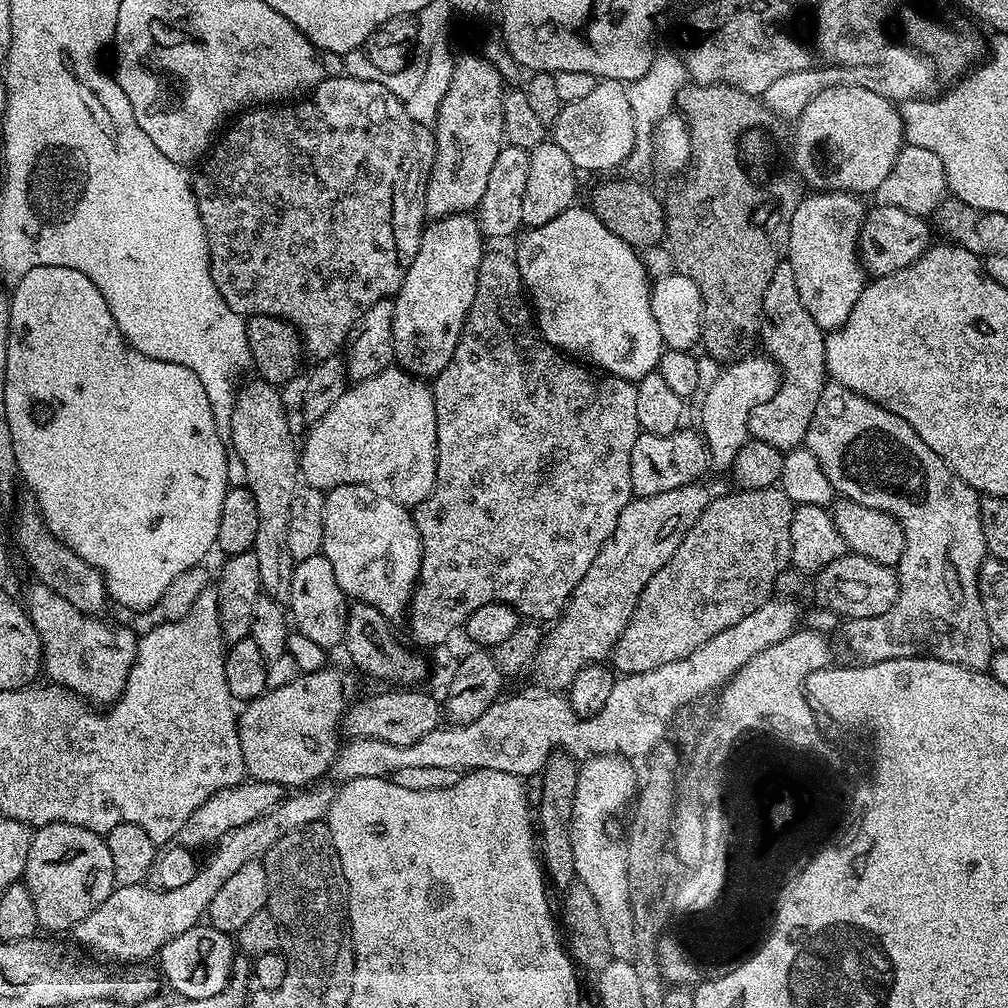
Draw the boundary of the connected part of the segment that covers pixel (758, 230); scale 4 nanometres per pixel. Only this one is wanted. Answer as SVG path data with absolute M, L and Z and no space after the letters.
M692 82L680 89L676 108L688 123L692 159L687 173L688 184L674 189L662 200L666 247L672 255L673 269L679 275L690 278L694 286L698 286L698 294L702 294L703 347L719 362L728 362L739 357L742 352L740 347L759 333L766 286L770 286L774 270L788 251L792 215L802 199L801 185L796 185L790 177L780 172L772 172L772 163L776 160L776 136L772 131L778 125L778 117L764 107L757 97L729 84Z

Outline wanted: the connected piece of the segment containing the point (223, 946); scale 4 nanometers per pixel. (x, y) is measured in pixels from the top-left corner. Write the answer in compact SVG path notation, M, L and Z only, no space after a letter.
M201 922L186 930L186 934L170 938L170 942L166 942L166 946L160 948L158 972L163 983L167 987L169 984L176 991L177 997L185 1000L214 998L214 994L223 992L227 988L237 959L238 949L233 937L227 932L213 928L207 922Z

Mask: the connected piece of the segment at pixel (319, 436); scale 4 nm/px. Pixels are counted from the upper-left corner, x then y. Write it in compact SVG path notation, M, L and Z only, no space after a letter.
M399 366L382 370L382 374L374 374L374 378L355 381L344 391L342 398L338 398L338 402L334 402L334 406L330 406L330 410L326 410L324 417L315 421L309 428L312 429L309 430L305 440L303 437L300 448L300 475L307 487L327 490L343 484L361 484L394 502L405 506L415 506L422 503L423 500L427 500L436 486L436 411L434 410L432 390L423 379L411 376L409 372L405 372Z

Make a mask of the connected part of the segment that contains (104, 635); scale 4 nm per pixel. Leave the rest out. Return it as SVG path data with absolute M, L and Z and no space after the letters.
M36 582L33 585L33 588L28 592L26 611L40 635L42 650L44 651L42 668L46 676L48 672L47 679L51 683L69 688L75 696L80 696L93 706L115 704L124 694L124 687L128 681L132 663L136 660L137 633L128 626L111 628L106 621L100 620L104 618L97 618L95 615L70 606L70 602L66 602L66 598L54 594L54 590L50 590L45 584Z

